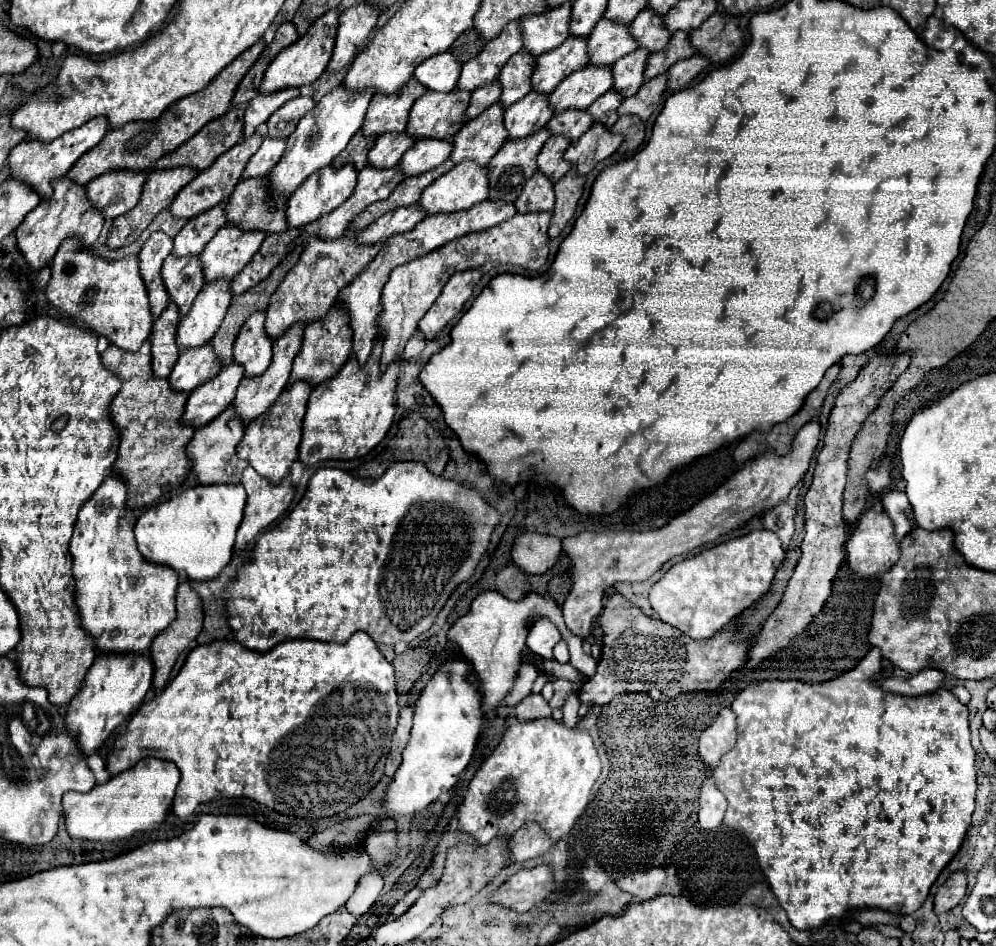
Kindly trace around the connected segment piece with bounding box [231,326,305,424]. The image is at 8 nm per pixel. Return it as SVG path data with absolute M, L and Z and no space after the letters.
M291 326L291 330L287 330L287 334L283 334L283 338L279 338L279 342L273 342L273 360L263 374L241 380L241 384L237 388L237 396L231 406L237 410L237 414L243 418L245 424L249 424L259 414L263 414L287 386L287 378L291 374L291 362L295 360L295 354L299 354L299 346L303 340L303 328L305 326Z

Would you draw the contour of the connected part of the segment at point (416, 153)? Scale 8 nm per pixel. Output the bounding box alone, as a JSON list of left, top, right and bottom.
[401,138,451,176]

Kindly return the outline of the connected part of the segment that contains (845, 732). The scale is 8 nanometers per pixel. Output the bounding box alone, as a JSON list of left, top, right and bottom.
[715,674,977,930]

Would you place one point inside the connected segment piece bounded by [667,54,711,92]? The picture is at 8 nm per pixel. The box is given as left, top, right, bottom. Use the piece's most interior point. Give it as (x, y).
(680, 75)

